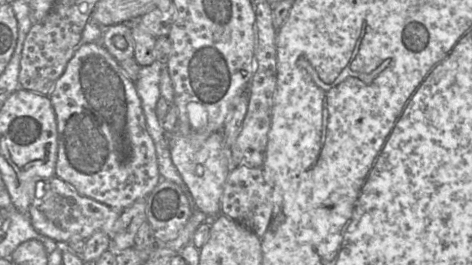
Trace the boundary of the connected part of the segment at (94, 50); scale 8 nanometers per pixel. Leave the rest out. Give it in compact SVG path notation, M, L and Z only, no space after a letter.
M101 42L82 43L68 62L64 73L57 80L49 99L56 115L58 131L58 154L56 161L56 176L68 183L79 194L90 197L108 205L119 212L124 211L139 199L145 199L162 180L158 168L155 143L149 133L146 117L138 96L135 83L124 73L120 63L108 52Z

